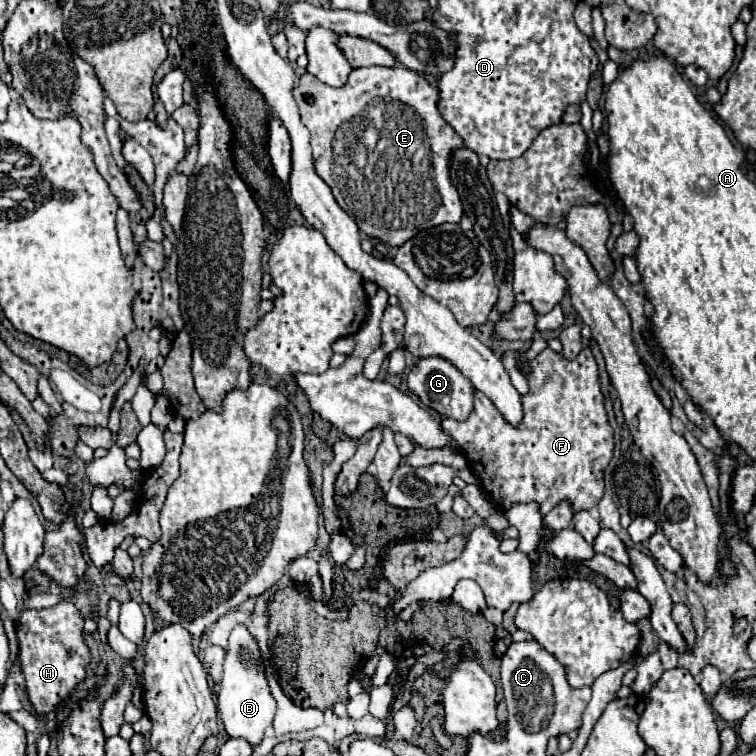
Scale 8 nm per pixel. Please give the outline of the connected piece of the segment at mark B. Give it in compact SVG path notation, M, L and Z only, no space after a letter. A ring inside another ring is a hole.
M239 624L233 628L229 636L229 648L223 664L223 680L217 692L217 712L223 720L225 732L229 734L229 738L245 738L249 740L249 744L257 746L263 740L265 730L271 726L275 710L277 710L277 702L267 684L265 664L261 660L259 644L251 636L247 626Z

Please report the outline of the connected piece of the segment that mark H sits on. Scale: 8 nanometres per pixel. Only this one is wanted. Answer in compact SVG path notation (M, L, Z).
M62 601L45 609L19 612L19 662L25 676L25 688L35 712L47 714L69 696L69 692L85 678L87 664L91 660L89 648L83 642L83 616L75 604Z

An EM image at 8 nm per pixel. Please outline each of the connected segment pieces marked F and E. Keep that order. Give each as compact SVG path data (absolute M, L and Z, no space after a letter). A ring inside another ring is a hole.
M545 348L537 358L531 362L531 374L529 380L529 394L523 396L523 422L521 428L513 428L503 416L493 408L491 400L487 396L481 396L481 392L475 390L475 408L471 416L465 422L453 422L453 418L445 418L441 426L457 446L463 450L467 458L467 466L479 476L481 488L489 494L493 504L501 510L509 508L509 504L515 502L539 502L541 512L549 512L553 504L559 504L561 500L573 500L573 510L589 510L593 508L601 496L603 496L603 472L605 466L613 458L613 430L607 422L607 414L603 408L603 394L599 390L599 372L593 358L593 352L589 348L581 350L575 360L565 360L561 354L553 352L551 348Z
M405 66L357 68L341 88L327 86L313 74L303 74L293 88L293 98L299 106L301 122L311 132L313 166L319 178L331 188L337 204L357 220L361 232L383 244L403 246L421 230L461 222L463 206L457 188L451 184L449 170L453 152L463 148L465 142L443 120L437 108L439 90L421 74ZM303 94L311 94L313 104L307 104Z

